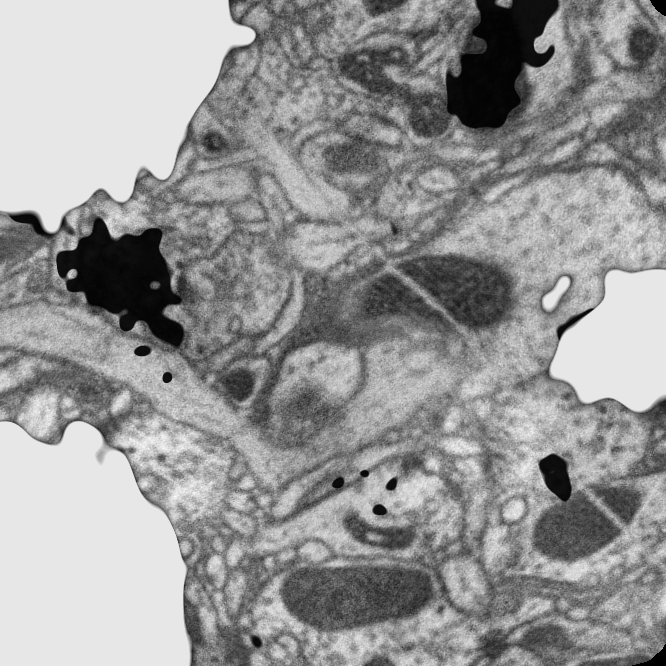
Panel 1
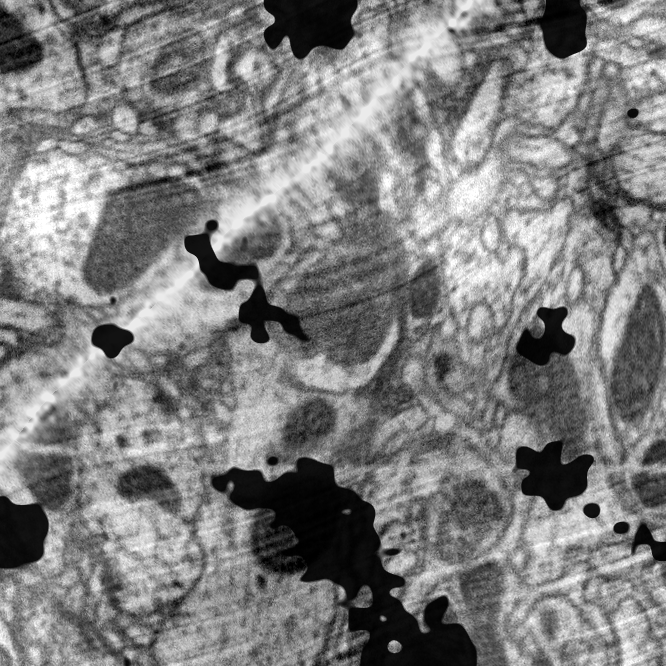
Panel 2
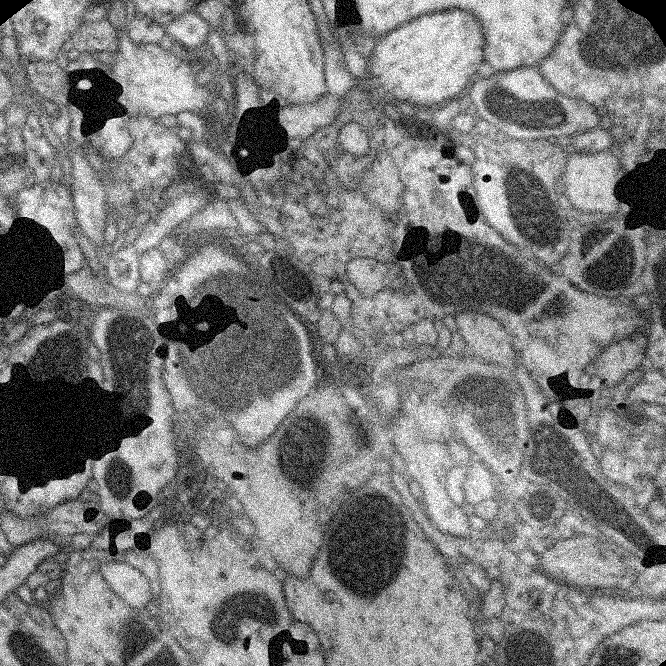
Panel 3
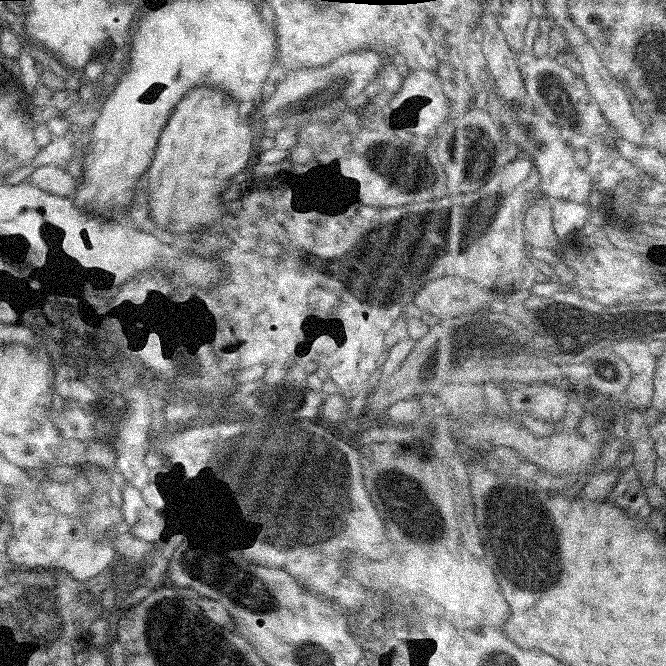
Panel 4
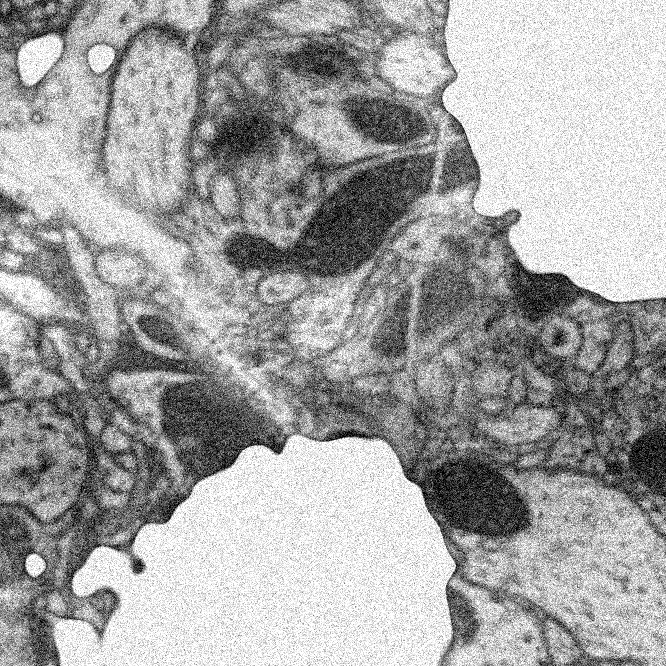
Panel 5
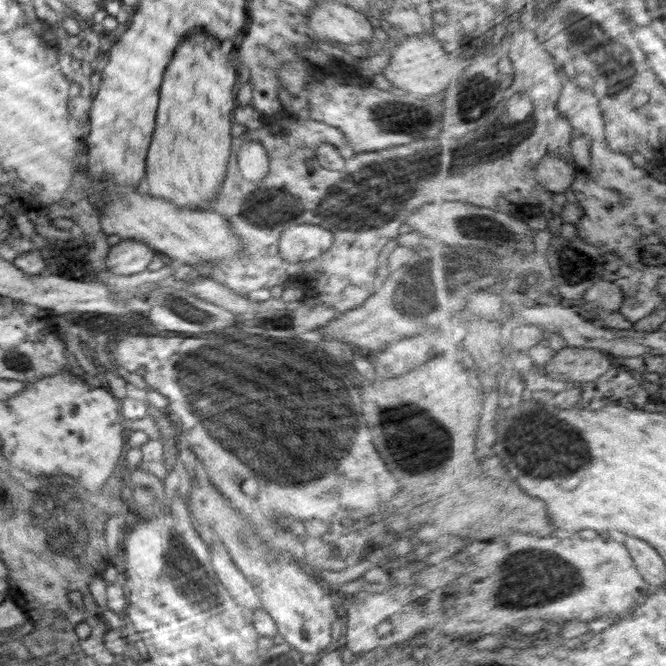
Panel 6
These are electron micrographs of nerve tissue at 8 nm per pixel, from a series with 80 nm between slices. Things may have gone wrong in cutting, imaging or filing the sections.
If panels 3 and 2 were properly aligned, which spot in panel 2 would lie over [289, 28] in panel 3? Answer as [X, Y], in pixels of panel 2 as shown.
[559, 75]

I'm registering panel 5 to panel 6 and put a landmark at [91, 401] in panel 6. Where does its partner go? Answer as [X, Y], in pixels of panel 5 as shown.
[64, 427]

